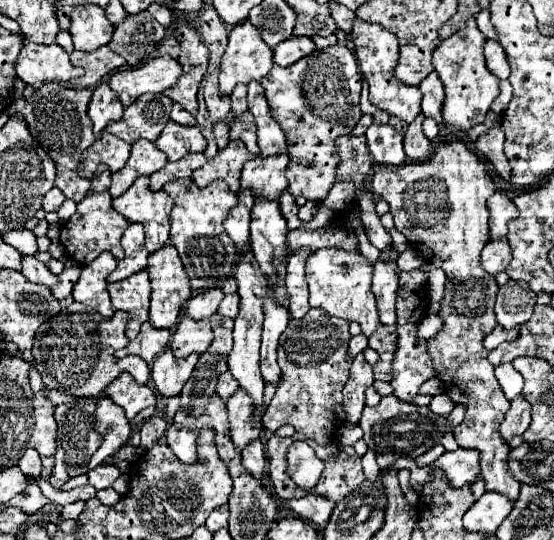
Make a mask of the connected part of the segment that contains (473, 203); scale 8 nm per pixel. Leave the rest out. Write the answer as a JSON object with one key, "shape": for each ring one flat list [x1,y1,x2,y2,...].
{"shape":[[435,71,429,73,421,81,419,89,423,93,423,115,437,121,439,141,447,143,437,143,433,155,425,161,405,163,397,169,377,169,371,179,371,191,389,203,395,229,407,237,409,245,447,273,445,297,439,311,445,327,427,341,427,353,433,361,435,377,443,383,449,399,455,405,465,407,465,419,453,427,457,445,479,451,479,463,487,481,487,491,503,493,515,501,521,483,509,473,507,455,511,447,499,435,499,425,509,409,509,399,495,381,495,367,487,361,489,351,483,347,483,337,487,337,497,325,493,307,499,285,495,277,481,267,481,251,491,239,487,229,489,211,485,201,497,191,497,187,485,163,465,145,465,141,447,139,451,135,445,133,447,129,441,117,445,93,439,75]]}

